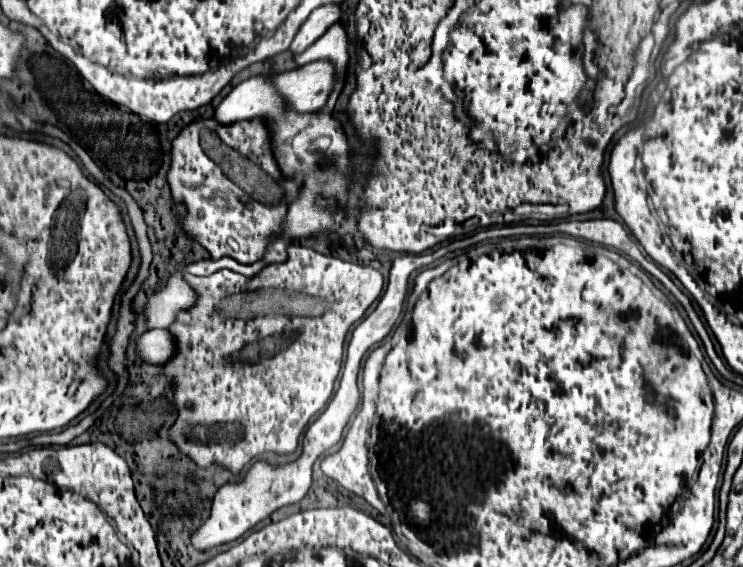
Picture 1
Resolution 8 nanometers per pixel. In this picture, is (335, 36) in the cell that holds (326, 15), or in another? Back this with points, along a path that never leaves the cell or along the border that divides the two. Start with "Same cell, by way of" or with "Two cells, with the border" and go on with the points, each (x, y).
Two cells, with the border (294, 55), (305, 52), (333, 24), (340, 21)

